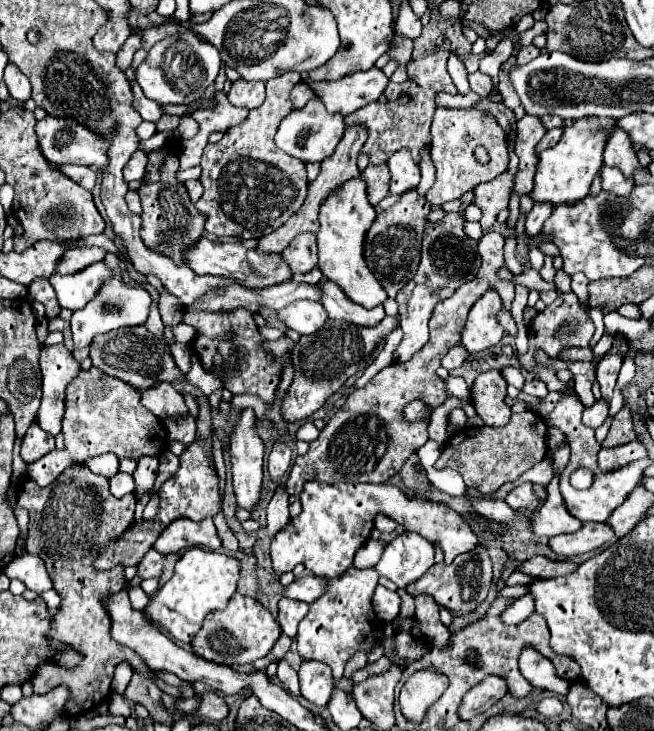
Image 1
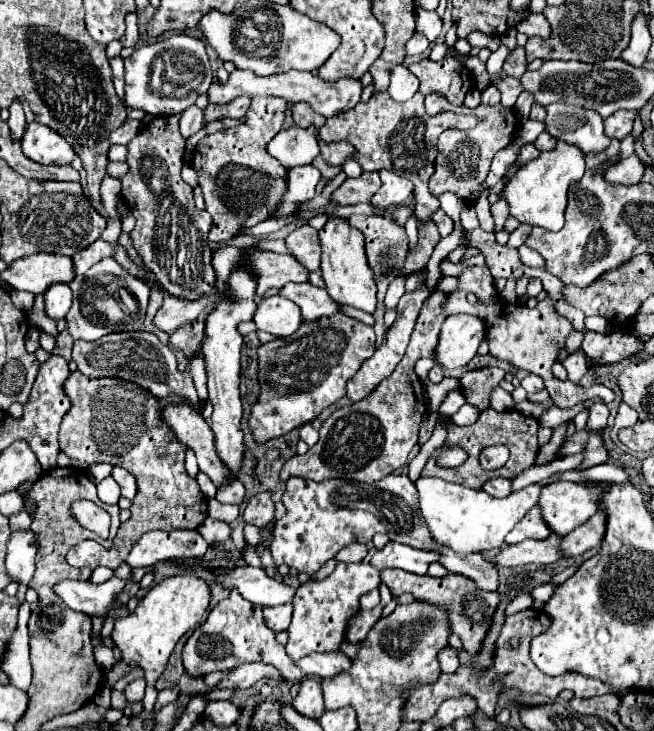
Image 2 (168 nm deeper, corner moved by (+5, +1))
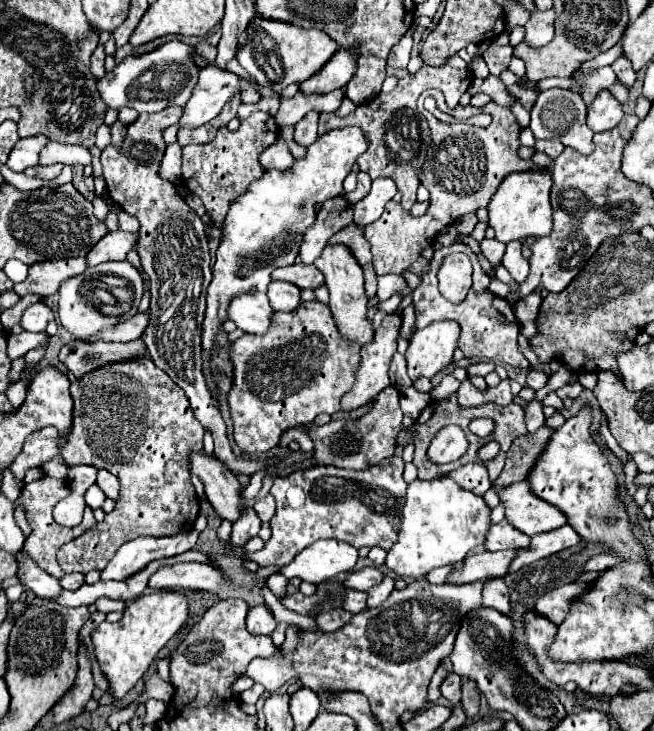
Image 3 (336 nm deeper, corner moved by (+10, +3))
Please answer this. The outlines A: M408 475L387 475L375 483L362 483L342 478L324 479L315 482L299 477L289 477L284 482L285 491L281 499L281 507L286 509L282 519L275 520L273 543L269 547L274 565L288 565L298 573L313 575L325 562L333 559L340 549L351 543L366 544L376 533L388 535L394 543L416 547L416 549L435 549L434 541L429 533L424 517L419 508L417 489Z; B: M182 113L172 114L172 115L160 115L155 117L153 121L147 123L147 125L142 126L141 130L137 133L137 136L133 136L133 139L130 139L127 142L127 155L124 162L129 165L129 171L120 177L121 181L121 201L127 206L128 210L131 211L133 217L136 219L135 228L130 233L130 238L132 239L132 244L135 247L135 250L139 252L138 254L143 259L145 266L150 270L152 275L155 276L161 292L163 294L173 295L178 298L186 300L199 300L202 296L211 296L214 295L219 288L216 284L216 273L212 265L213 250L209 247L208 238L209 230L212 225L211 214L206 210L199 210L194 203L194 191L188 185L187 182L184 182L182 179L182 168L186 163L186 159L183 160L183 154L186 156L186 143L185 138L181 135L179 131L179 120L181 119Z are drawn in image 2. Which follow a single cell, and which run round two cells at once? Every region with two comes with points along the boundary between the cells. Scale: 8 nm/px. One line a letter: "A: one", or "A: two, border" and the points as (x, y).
A: one
B: one

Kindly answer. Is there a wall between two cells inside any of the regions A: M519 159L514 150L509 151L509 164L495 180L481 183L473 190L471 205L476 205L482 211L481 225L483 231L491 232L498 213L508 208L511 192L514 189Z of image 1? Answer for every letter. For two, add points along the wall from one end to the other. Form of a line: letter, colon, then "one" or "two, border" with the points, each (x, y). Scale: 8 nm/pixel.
A: one

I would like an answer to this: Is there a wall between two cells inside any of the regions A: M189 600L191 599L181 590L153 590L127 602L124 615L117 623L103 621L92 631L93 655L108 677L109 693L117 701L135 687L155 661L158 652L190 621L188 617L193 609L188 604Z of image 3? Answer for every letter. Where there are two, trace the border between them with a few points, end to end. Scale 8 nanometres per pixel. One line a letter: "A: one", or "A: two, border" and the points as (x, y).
A: one

